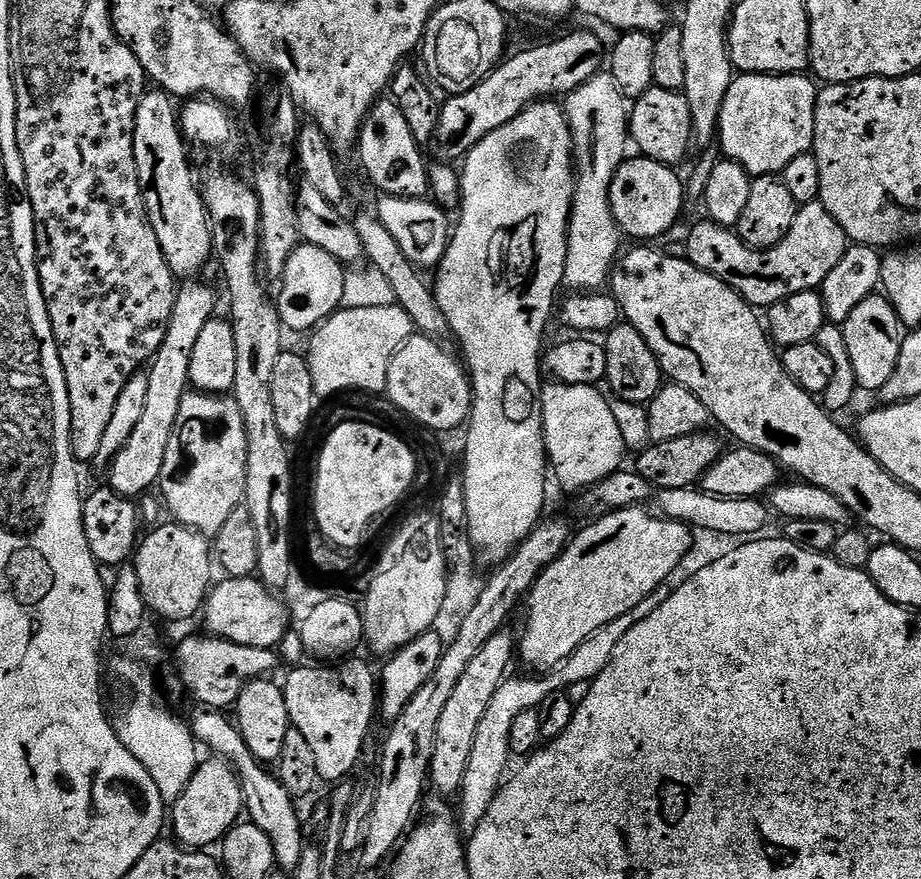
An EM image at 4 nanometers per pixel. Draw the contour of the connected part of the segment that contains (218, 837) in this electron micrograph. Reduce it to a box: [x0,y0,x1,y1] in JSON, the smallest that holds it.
[170,758,245,850]

